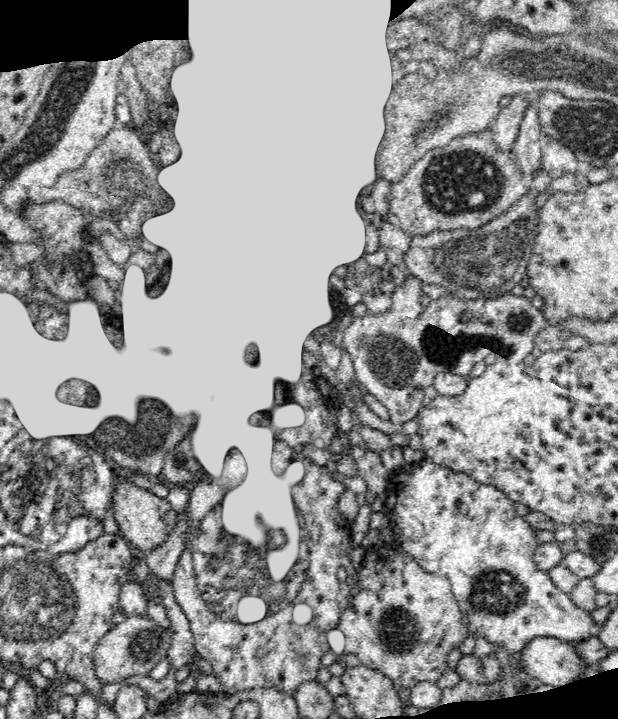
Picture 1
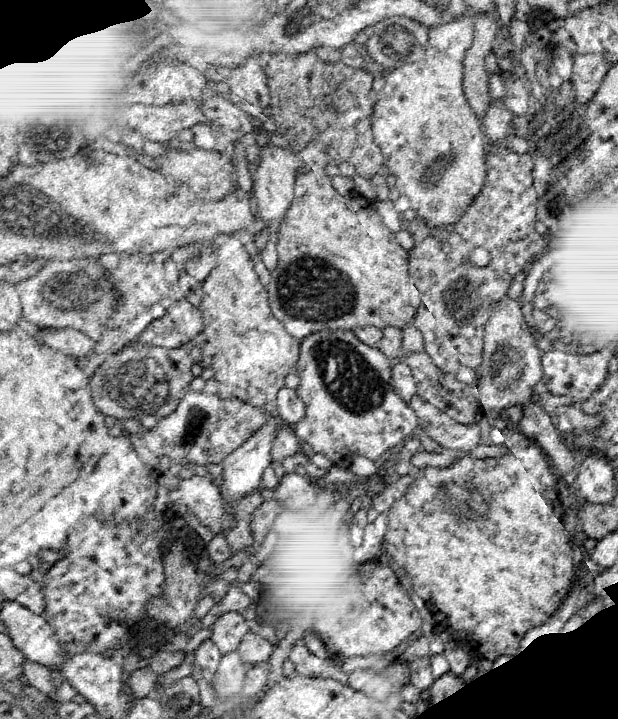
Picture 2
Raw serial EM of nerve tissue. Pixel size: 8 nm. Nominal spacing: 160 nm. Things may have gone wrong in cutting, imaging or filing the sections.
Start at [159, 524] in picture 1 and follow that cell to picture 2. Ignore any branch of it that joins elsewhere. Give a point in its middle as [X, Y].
[510, 374]

